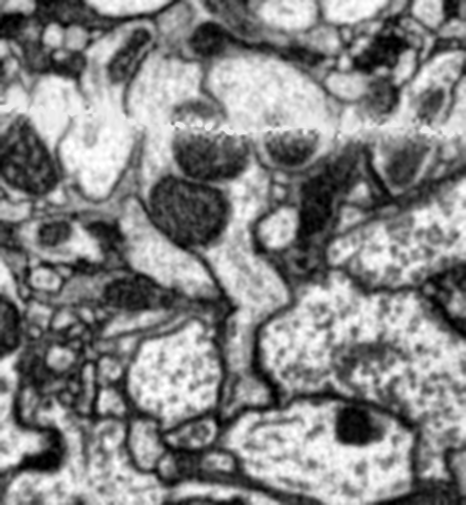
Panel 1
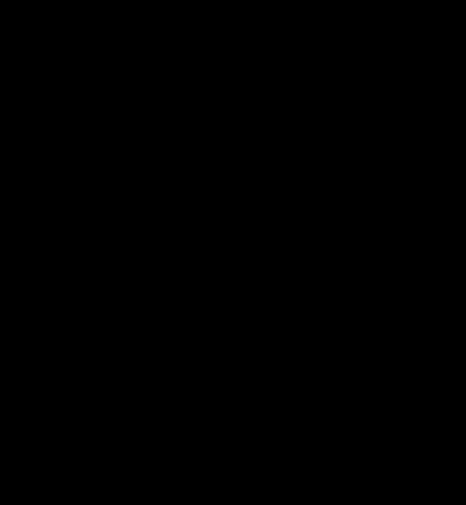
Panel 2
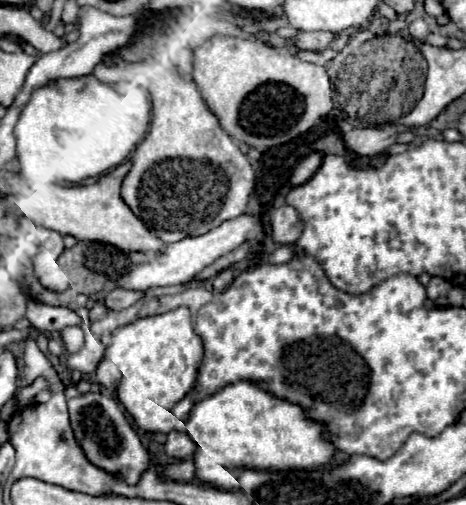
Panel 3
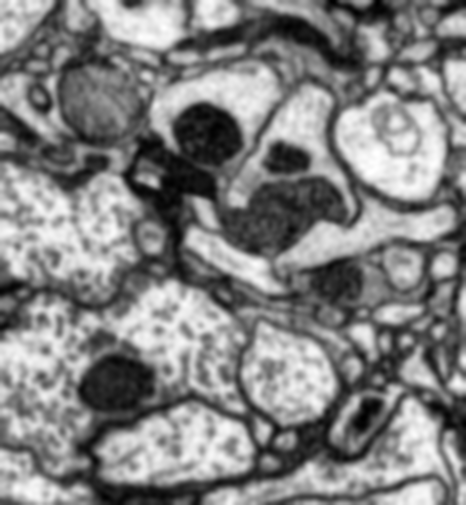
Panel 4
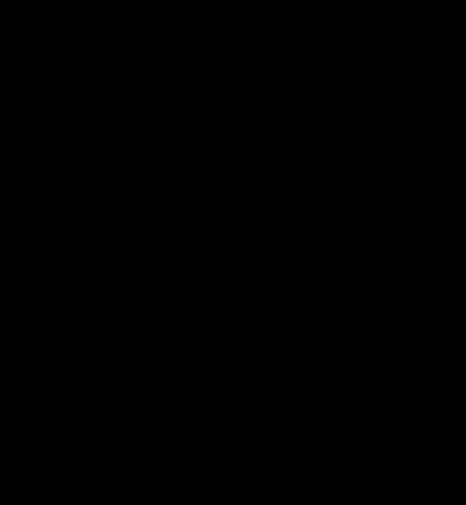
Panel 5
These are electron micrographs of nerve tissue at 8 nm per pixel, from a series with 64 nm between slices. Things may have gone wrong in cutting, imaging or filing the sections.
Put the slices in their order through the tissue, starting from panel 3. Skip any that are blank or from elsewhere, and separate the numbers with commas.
3, 4, 1

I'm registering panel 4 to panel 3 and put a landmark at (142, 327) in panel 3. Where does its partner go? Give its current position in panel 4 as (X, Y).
(303, 343)

